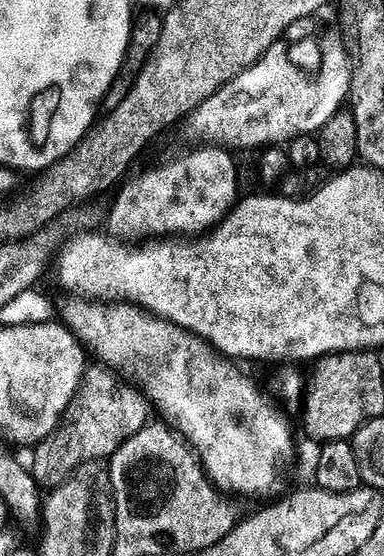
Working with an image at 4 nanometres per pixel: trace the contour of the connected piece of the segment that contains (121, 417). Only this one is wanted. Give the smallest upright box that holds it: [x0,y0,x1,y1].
[50,365,150,472]

